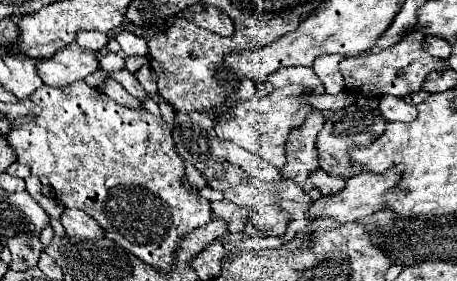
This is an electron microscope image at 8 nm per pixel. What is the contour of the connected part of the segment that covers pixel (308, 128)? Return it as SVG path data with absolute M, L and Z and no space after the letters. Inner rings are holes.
M314 109L298 129L292 129L286 141L286 165L282 167L282 175L306 189L306 195L310 195L312 201L318 201L322 197L322 193L308 179L308 173L318 169L316 137L322 125L324 115L322 111Z

